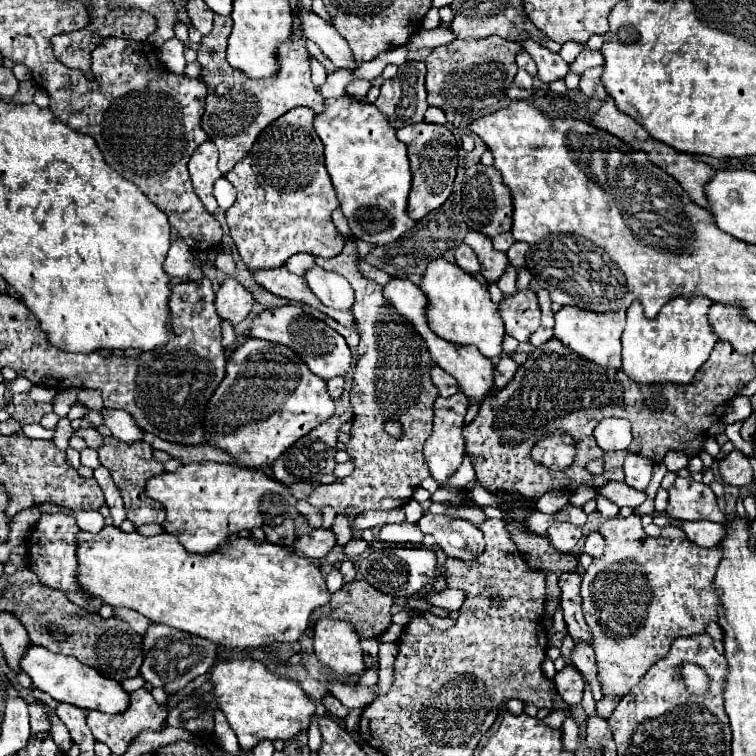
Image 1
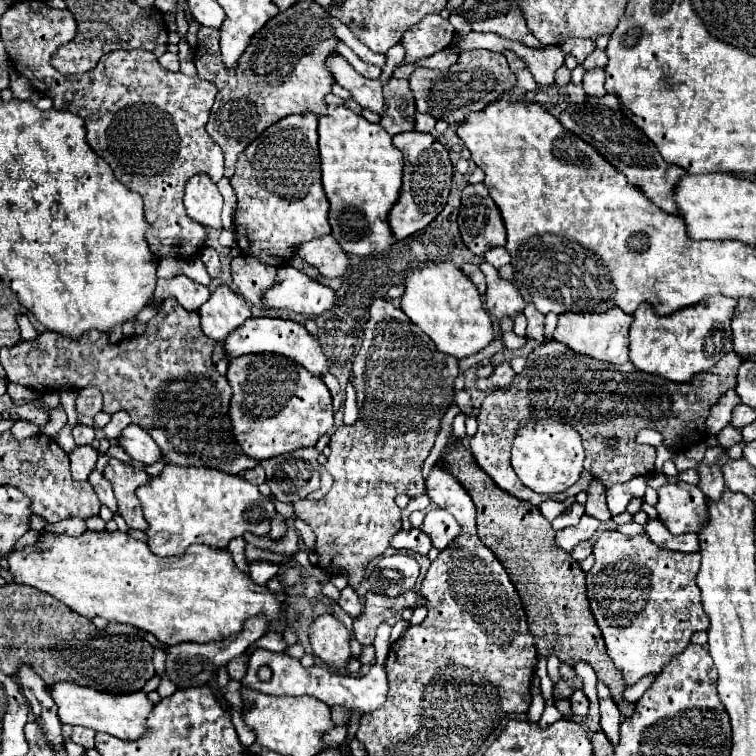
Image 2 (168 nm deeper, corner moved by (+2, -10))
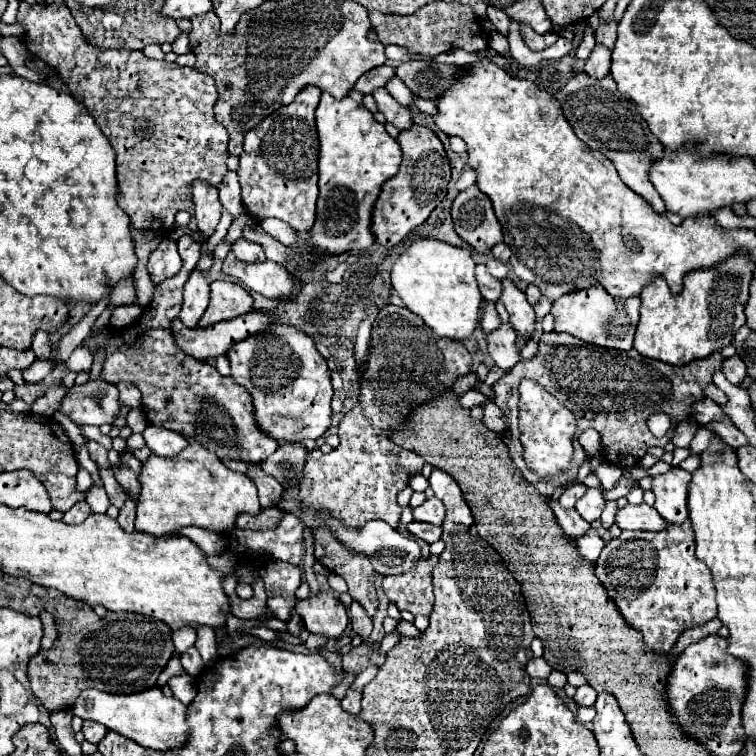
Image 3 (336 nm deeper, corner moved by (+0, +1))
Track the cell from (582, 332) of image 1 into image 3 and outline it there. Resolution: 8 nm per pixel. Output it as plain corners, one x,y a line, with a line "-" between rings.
596,285
590,289
562,295
560,301
552,303
550,313
556,319
556,325
554,325
556,331
570,333
592,345
628,351
632,349
632,337
634,337
636,323
638,323
638,307
640,307
640,297
616,299
604,287

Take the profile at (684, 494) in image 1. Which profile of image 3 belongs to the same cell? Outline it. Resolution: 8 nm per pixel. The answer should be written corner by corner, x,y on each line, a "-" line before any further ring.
674,467
664,475
656,475
652,491
656,495
656,511
674,525
682,525
688,519
688,487
692,473

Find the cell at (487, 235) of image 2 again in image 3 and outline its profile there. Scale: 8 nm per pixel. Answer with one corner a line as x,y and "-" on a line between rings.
478,185
468,187
454,199
452,219
456,233
478,253
486,253
502,241
502,229
496,221
492,201
480,193

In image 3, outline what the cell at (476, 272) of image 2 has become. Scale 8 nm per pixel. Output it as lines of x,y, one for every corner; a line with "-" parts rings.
476,265
476,279
478,279
478,287
480,287
482,297
486,301
498,301
500,291
502,291
502,283
488,273
486,265

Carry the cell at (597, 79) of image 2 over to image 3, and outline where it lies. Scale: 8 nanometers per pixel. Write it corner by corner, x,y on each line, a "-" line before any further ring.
596,45
594,51
592,51
592,55
586,59
584,71
590,77
604,79
610,73
610,49
604,47
604,45

